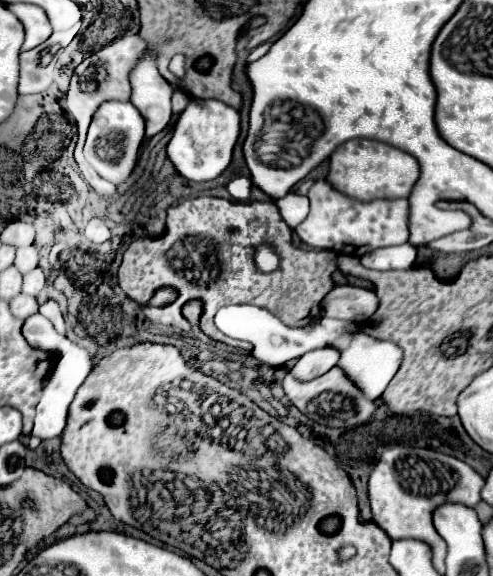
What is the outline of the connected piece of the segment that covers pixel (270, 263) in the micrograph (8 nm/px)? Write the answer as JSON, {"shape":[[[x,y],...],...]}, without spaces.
{"shape":[[[259,245],[255,249],[255,265],[261,273],[273,273],[279,269],[279,255],[271,245]]]}

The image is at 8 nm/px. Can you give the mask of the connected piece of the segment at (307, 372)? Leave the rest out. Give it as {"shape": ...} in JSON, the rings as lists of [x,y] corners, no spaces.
{"shape":[[[329,347],[313,349],[313,351],[305,353],[303,357],[299,357],[291,371],[295,373],[295,379],[311,381],[311,379],[327,373],[331,367],[335,367],[337,361],[339,361],[337,349],[329,349]]]}

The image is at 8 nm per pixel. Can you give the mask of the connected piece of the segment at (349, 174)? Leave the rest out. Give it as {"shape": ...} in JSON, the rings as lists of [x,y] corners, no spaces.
{"shape":[[[349,139],[347,143],[341,143],[331,153],[331,167],[327,179],[345,195],[355,197],[359,201],[371,201],[371,199],[395,199],[395,197],[407,197],[419,179],[419,163],[413,159],[413,155],[373,139]]]}

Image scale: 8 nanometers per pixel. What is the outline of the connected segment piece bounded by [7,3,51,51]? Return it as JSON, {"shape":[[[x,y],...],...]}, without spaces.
{"shape":[[[9,3],[7,7],[17,15],[17,19],[25,27],[25,41],[21,45],[23,47],[21,51],[37,47],[39,43],[43,43],[51,35],[49,19],[41,7],[29,5],[29,3]]]}

